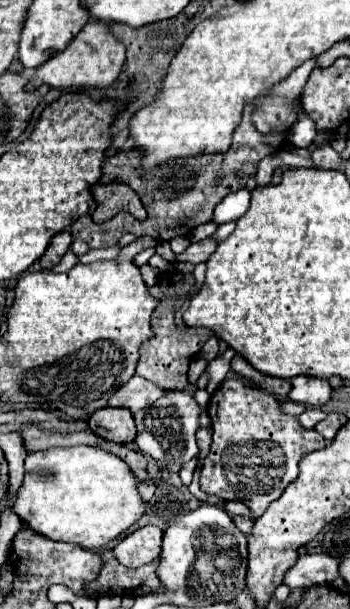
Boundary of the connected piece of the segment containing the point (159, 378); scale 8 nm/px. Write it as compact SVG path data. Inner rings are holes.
M167 272L159 278L159 282L155 286L151 286L149 290L167 290L167 296L163 296L159 300L159 306L155 308L155 314L153 314L153 332L155 332L155 338L151 338L149 342L145 342L141 346L141 358L139 358L139 364L137 364L137 374L151 380L153 384L157 384L159 388L163 390L185 390L185 386L189 384L187 380L187 368L189 368L189 362L191 358L201 350L203 342L213 336L213 332L209 330L195 330L195 328L185 328L185 330L179 330L173 322L173 316L175 316L175 310L183 304L189 288L195 284L193 276L187 276L187 274L175 274L175 272Z

